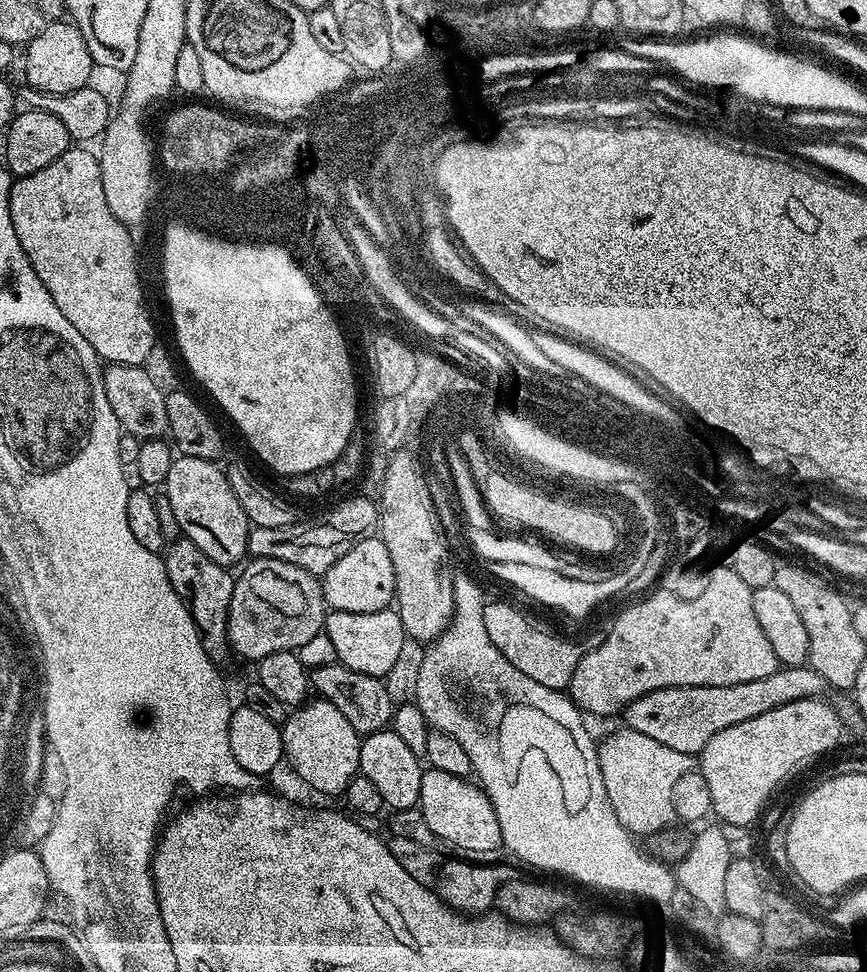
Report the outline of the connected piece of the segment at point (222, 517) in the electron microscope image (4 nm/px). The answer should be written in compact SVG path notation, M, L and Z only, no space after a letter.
M177 455L170 466L170 474L166 474L162 485L162 495L170 500L171 509L178 520L183 539L194 542L206 558L214 558L223 568L231 569L232 564L239 565L245 559L248 550L248 529L250 527L246 514L242 510L242 502L234 494L228 481L228 473L219 463Z

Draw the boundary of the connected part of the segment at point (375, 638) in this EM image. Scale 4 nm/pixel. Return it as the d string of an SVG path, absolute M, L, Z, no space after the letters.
M394 610L371 612L370 614L350 614L329 611L324 618L324 633L334 642L334 650L339 663L350 666L362 674L387 677L387 672L400 660L404 652L406 637L400 615Z

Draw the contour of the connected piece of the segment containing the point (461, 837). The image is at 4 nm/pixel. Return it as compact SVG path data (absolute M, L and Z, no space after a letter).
M429 767L422 771L418 809L425 816L426 824L436 835L437 841L445 840L446 843L461 848L464 851L461 853L484 858L487 857L484 856L487 852L501 851L504 848L502 830L498 826L498 814L484 789L471 779Z

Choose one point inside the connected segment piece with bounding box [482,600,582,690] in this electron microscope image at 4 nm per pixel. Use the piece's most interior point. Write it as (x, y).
(550, 660)

